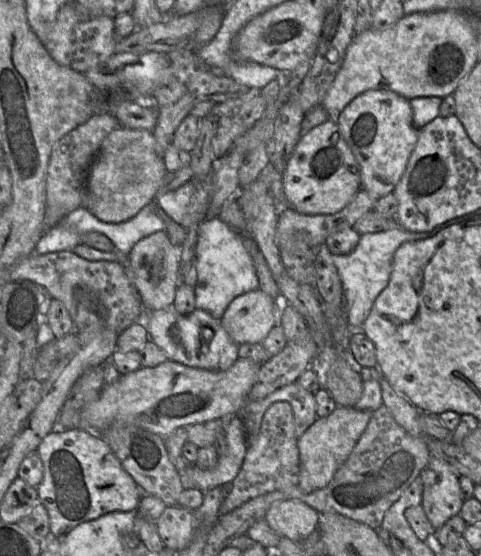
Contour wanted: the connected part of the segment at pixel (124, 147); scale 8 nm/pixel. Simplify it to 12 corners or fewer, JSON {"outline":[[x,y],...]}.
{"outline":[[118,127],[90,165],[84,208],[106,223],[156,201],[153,133]]}

